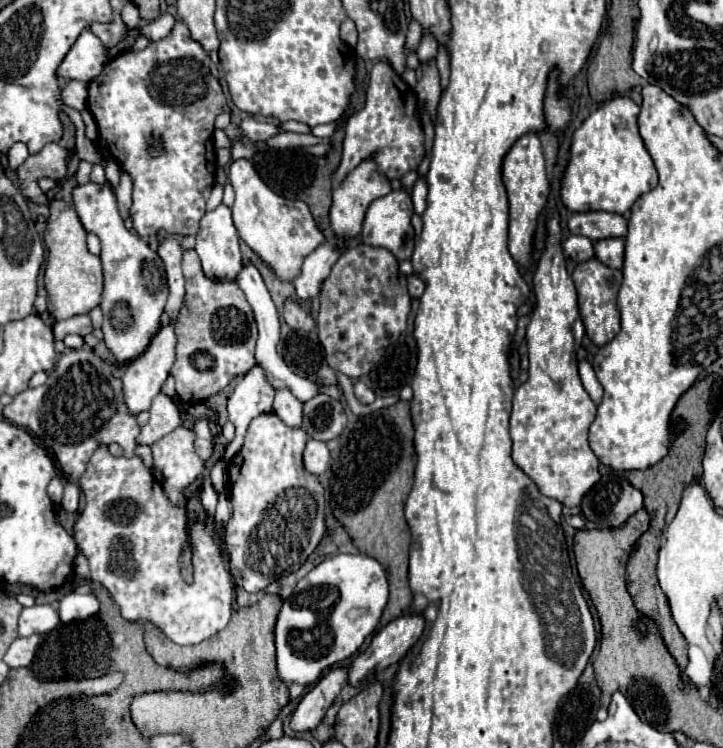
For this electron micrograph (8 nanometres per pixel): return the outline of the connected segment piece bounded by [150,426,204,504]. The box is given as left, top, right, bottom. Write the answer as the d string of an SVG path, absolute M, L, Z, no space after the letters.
M180 426L152 446L154 468L164 474L164 492L174 504L184 504L182 490L202 474L202 460L194 454L194 432Z

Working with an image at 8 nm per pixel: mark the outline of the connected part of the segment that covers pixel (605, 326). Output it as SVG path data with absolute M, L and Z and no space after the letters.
M590 258L574 268L572 280L578 290L578 304L580 304L580 314L584 320L586 334L598 346L608 344L620 332L620 312L616 306L616 298L622 282L622 272L604 266L602 262L598 262L598 258Z

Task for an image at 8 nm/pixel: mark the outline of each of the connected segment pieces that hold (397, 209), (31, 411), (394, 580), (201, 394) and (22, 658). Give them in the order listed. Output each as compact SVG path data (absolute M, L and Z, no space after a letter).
M404 188L394 190L386 196L374 200L366 212L366 218L364 218L364 226L362 226L362 234L360 234L362 242L368 246L388 248L400 262L410 258L414 252L414 230L410 224L412 214L414 214L412 198L410 198L410 192Z
M90 348L68 350L60 356L46 384L24 390L4 408L4 416L22 428L32 430L54 454L66 478L80 478L94 450L102 444L120 444L124 456L134 454L140 426L136 416L126 410L122 380L112 376L110 364L98 358Z
M398 400L396 404L374 410L374 414L356 418L350 422L350 426L344 430L344 434L338 438L338 450L334 452L332 460L332 478L330 478L330 506L334 516L348 528L356 548L378 562L388 572L390 582L390 598L380 618L380 628L388 624L390 620L402 616L412 606L412 590L408 584L408 550L412 542L412 534L408 528L408 522L404 518L404 504L414 484L414 466L416 464L416 452L414 452L414 426L410 422L410 402Z
M194 250L184 252L182 266L186 296L176 326L178 346L172 376L176 380L176 392L184 402L202 402L224 390L236 376L244 376L256 364L254 348L258 330L252 308L236 282L214 282L206 278Z
M34 634L34 636L28 636L28 638L16 638L12 642L12 646L8 648L4 660L10 668L20 668L20 666L30 666L30 662L34 660L34 654L36 654L36 648L40 646L40 636Z

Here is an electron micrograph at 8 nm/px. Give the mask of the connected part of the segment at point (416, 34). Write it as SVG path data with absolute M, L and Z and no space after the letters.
M410 22L410 26L408 26L408 34L406 34L406 54L408 54L410 50L416 50L416 48L418 48L420 38L422 38L422 34L420 34L420 26L418 26L418 22Z

